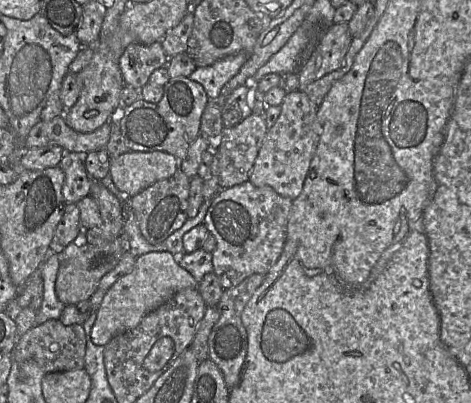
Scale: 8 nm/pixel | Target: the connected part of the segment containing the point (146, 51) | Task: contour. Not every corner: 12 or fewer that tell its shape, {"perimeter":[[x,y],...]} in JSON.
{"perimeter":[[160,41],[120,57],[125,84],[140,90],[168,60]]}

